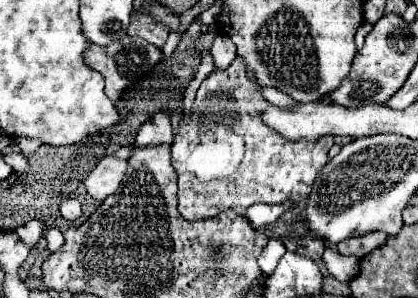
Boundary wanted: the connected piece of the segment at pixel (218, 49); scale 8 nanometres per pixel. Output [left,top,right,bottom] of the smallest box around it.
[213,35,237,69]

